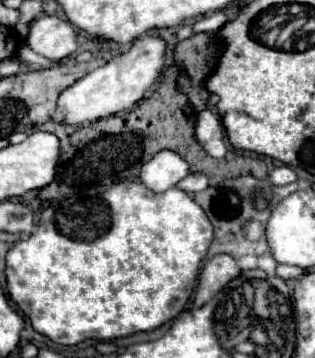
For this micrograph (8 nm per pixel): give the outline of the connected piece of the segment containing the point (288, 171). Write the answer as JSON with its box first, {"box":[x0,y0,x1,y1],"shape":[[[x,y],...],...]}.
{"box":[271,166,299,186],"shape":[[[279,166],[279,168],[275,168],[273,172],[271,172],[271,182],[275,184],[275,186],[285,186],[285,184],[289,184],[289,182],[295,182],[299,176],[293,172],[293,168],[291,166]]]}

